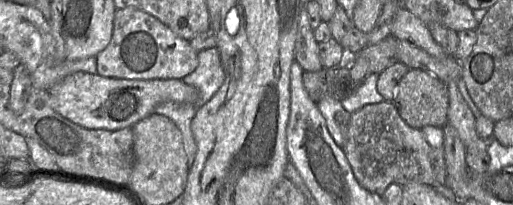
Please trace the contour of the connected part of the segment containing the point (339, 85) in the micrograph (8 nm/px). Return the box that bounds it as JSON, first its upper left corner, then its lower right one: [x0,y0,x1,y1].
[302,61,356,103]

